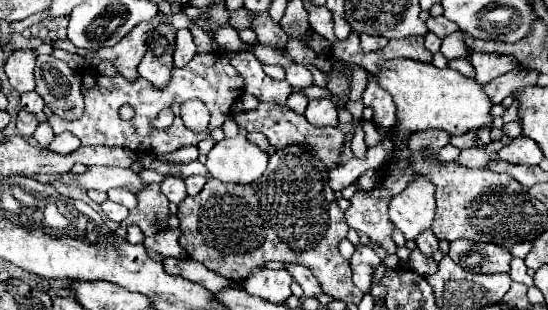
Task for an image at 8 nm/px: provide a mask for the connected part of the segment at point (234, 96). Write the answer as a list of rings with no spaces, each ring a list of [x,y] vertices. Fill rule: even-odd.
[[[216,52],[216,54],[196,54],[186,66],[183,68],[173,68],[172,78],[168,82],[166,88],[154,88],[150,82],[138,78],[136,84],[130,84],[128,80],[122,80],[122,76],[98,76],[94,70],[84,70],[82,72],[82,94],[84,94],[85,110],[80,120],[76,122],[68,122],[62,120],[60,116],[50,116],[48,122],[54,128],[54,134],[60,134],[64,130],[70,130],[76,138],[80,138],[82,146],[120,146],[120,148],[128,148],[140,156],[160,156],[160,154],[168,154],[174,152],[186,144],[196,146],[200,140],[206,140],[210,136],[210,132],[214,128],[220,128],[224,124],[224,120],[230,116],[234,102],[242,96],[244,90],[244,78],[236,72],[236,68],[230,64],[232,56],[236,52]],[[188,98],[198,98],[206,104],[206,108],[210,110],[210,126],[208,130],[196,134],[192,130],[188,130],[180,118],[180,104]],[[128,102],[130,106],[134,106],[136,116],[128,122],[124,122],[118,116],[120,106]],[[162,108],[172,108],[172,112],[176,114],[174,124],[166,130],[154,130],[150,126],[150,120],[156,116],[156,110]]]

